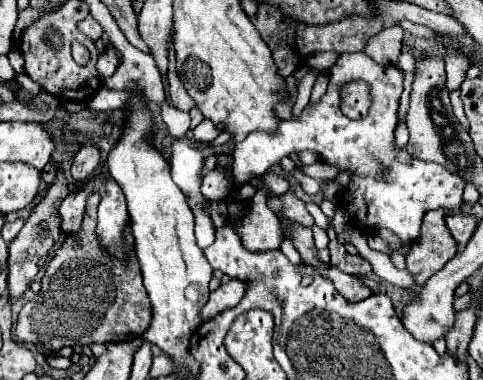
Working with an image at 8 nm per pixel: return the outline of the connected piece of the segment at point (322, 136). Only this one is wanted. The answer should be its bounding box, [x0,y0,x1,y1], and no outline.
[232,53,464,243]

